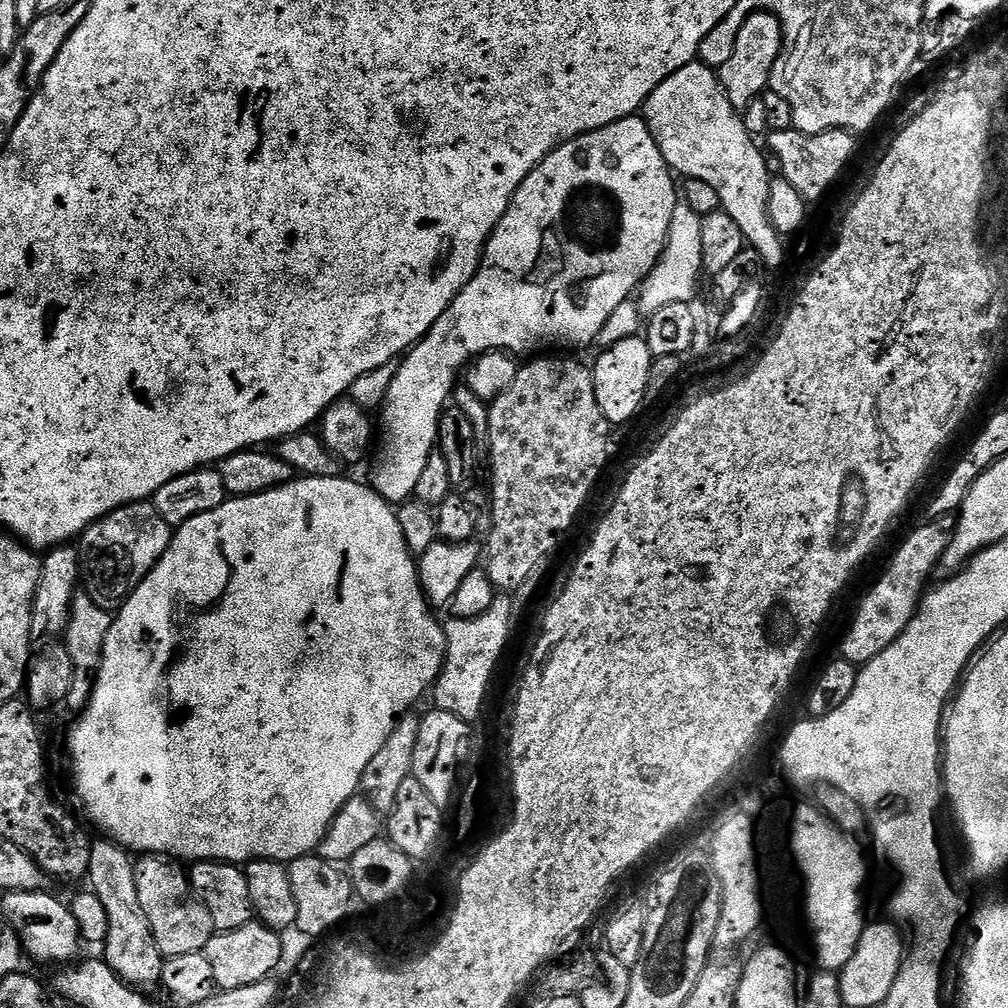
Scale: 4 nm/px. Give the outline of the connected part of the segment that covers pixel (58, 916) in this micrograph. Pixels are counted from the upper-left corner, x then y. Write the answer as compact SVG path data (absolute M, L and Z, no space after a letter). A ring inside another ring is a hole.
M51 891L42 892L6 892L3 893L4 900L4 916L9 928L18 933L20 941L24 943L24 951L29 957L32 956L40 964L48 964L53 960L59 966L67 965L69 962L75 961L81 955L80 947L82 941L80 939L80 931L78 930L78 922L74 918L71 907L67 903L64 904L56 896L51 896Z

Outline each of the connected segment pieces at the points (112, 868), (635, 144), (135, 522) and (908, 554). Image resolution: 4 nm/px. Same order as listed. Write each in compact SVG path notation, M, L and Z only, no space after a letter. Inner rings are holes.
M98 838L92 840L92 849L90 850L90 866L86 877L91 891L95 892L98 902L106 909L106 916L110 918L110 930L108 938L102 945L102 958L122 978L125 984L133 986L144 986L140 984L157 984L159 985L164 979L164 951L158 946L154 938L154 930L150 930L150 921L146 919L146 914L142 910L142 901L138 899L138 878L136 877L137 861L133 853L126 848L121 848L113 840L107 838Z
M628 116L624 120L619 120L614 122L610 126L605 128L599 128L593 132L588 132L584 136L579 136L574 138L570 142L566 142L561 148L555 148L551 154L544 161L542 161L536 169L528 175L527 178L522 182L522 186L518 186L518 190L514 194L514 198L510 202L510 206L506 210L506 214L498 222L498 226L493 230L491 238L488 239L488 243L484 245L484 255L480 257L480 265L478 270L474 274L472 281L466 285L463 290L458 294L458 298L454 298L454 302L450 305L447 310L442 314L442 318L438 318L438 322L434 322L434 326L430 329L427 336L424 339L419 340L418 343L413 344L411 348L408 349L406 355L396 364L396 373L394 374L394 382L390 382L390 390L386 394L382 407L379 409L378 415L380 415L380 420L378 416L378 447L375 449L376 461L372 464L372 480L370 479L370 486L380 495L383 500L388 501L389 504L393 506L399 506L401 504L408 503L409 500L413 499L416 494L416 487L418 482L422 479L422 470L426 467L426 462L430 458L430 454L437 447L438 437L440 435L440 417L444 415L446 411L446 405L449 403L450 397L453 395L454 389L457 387L458 381L456 379L461 379L462 373L477 360L480 356L484 356L487 352L506 352L517 358L528 358L533 354L539 353L541 350L564 350L560 348L584 348L587 344L595 345L600 338L600 331L604 326L606 326L606 320L610 318L610 314L614 314L614 310L618 310L618 306L622 306L622 302L626 302L630 297L639 289L640 285L643 284L644 279L652 273L652 268L660 261L660 255L664 252L664 244L668 241L668 231L670 230L670 222L672 221L672 215L676 209L678 203L678 184L675 184L674 173L668 164L664 160L664 155L662 150L658 146L658 142L654 138L654 134L649 130L648 123L642 118L637 118L636 116Z
M155 503L127 504L94 522L78 540L83 567L108 596L126 598L148 577L174 535L173 525L158 514Z
M936 518L928 523L932 524L924 524L921 528L914 529L905 538L904 545L897 550L892 565L884 572L884 577L869 590L868 597L861 602L860 609L844 636L842 656L851 664L863 666L878 658L878 654L882 654L886 646L893 644L914 618L929 587L928 579L931 578L932 571L935 573L939 569L940 559L942 554L946 554L954 531L953 521L948 518Z

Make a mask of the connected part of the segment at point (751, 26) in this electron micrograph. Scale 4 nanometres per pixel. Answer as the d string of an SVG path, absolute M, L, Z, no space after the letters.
M755 12L746 18L746 26L738 30L738 38L734 42L734 51L730 58L718 70L720 85L726 90L726 98L736 107L737 112L743 114L750 105L761 99L769 90L773 81L772 71L780 57L784 45L784 28L780 20L772 12Z

